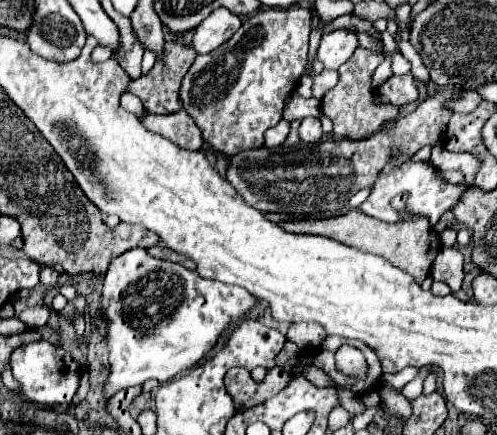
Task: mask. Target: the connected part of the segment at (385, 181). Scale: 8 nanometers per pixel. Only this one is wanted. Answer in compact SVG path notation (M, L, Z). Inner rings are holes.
M411 158L405 160L401 166L397 164L387 164L387 168L383 168L383 172L377 176L375 184L371 186L371 194L369 198L359 206L359 210L363 210L363 214L373 216L377 220L383 222L397 222L399 214L389 206L391 196L395 194L409 194L409 212L411 214L425 214L429 216L431 226L435 226L439 222L439 218L451 210L463 196L463 192L469 188L465 182L461 184L451 184L445 178L441 178L441 168L435 166L431 160L427 162L413 162Z

